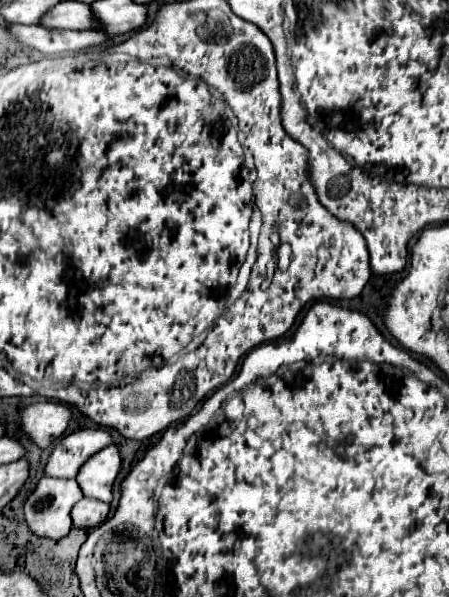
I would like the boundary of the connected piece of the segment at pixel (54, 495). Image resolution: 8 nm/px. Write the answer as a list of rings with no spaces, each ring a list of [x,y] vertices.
[[[42,477],[34,491],[28,495],[24,503],[24,517],[30,527],[30,531],[38,537],[48,537],[48,539],[62,539],[64,535],[70,533],[72,529],[72,519],[70,519],[70,507],[82,499],[82,491],[76,483],[76,479],[54,479],[54,477]]]

